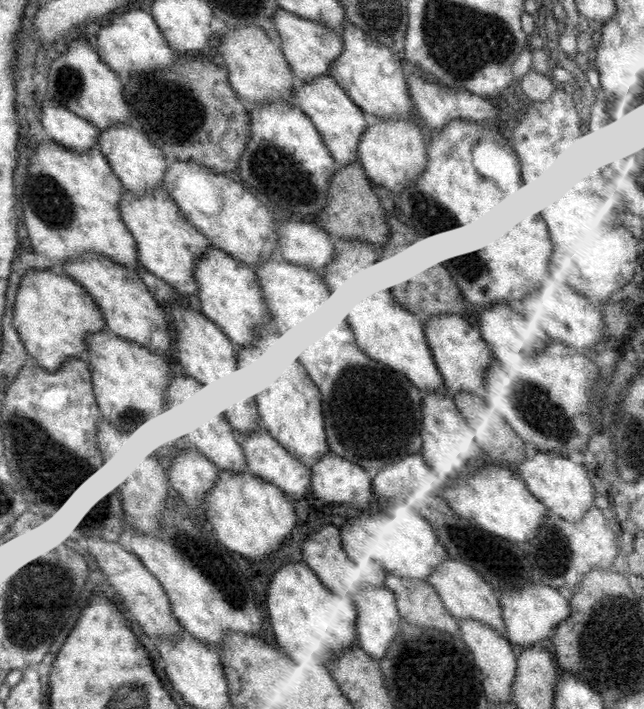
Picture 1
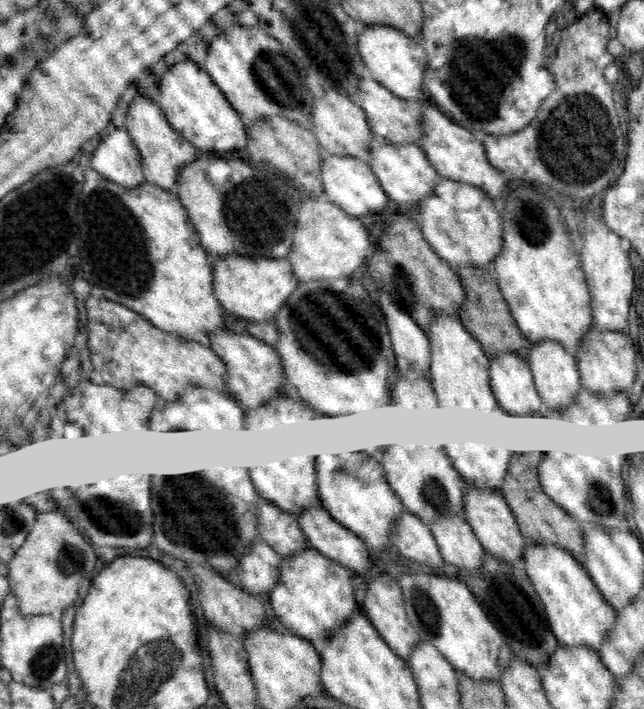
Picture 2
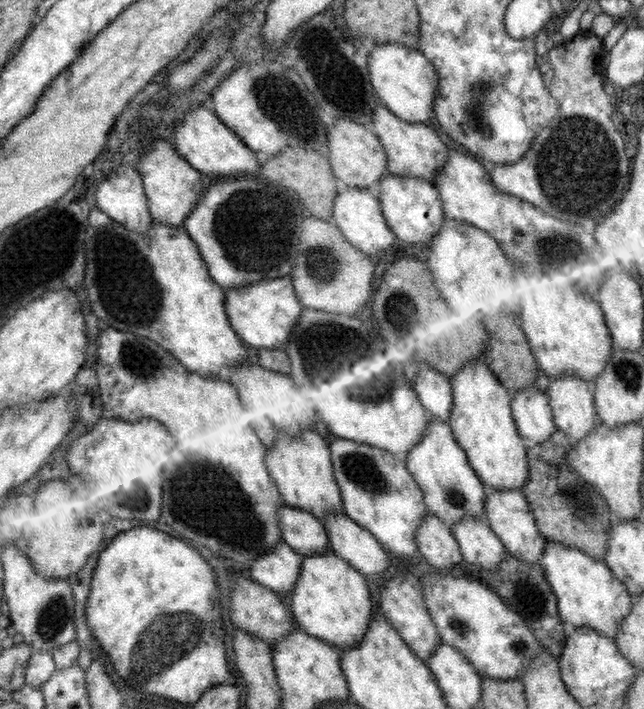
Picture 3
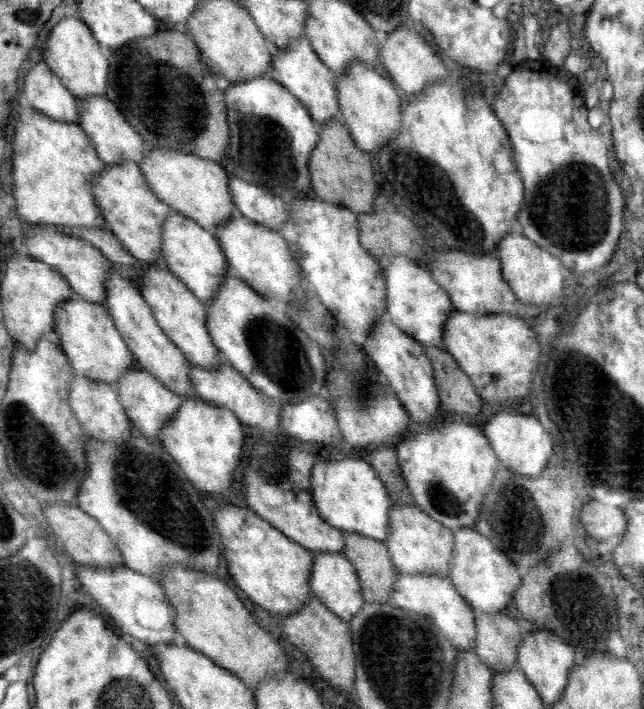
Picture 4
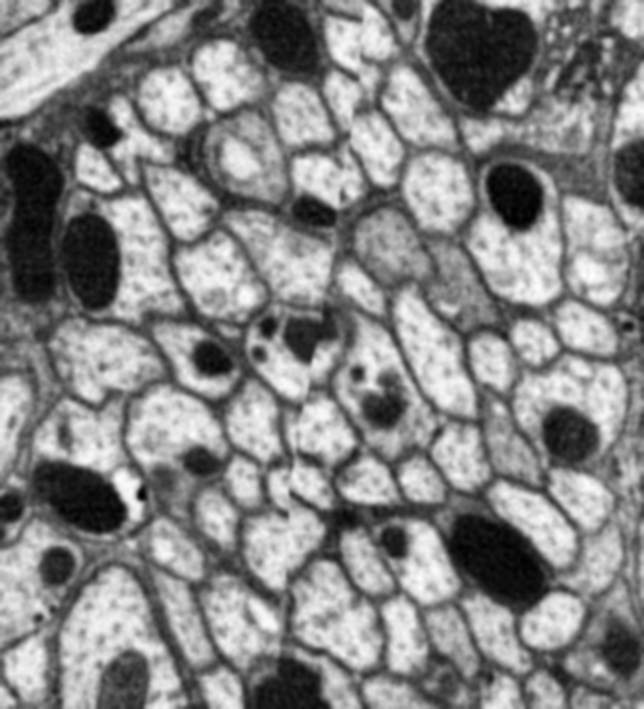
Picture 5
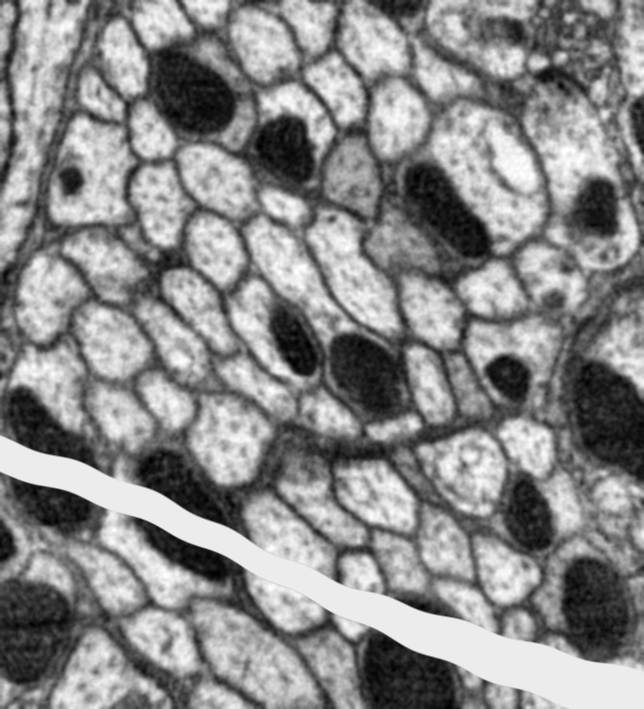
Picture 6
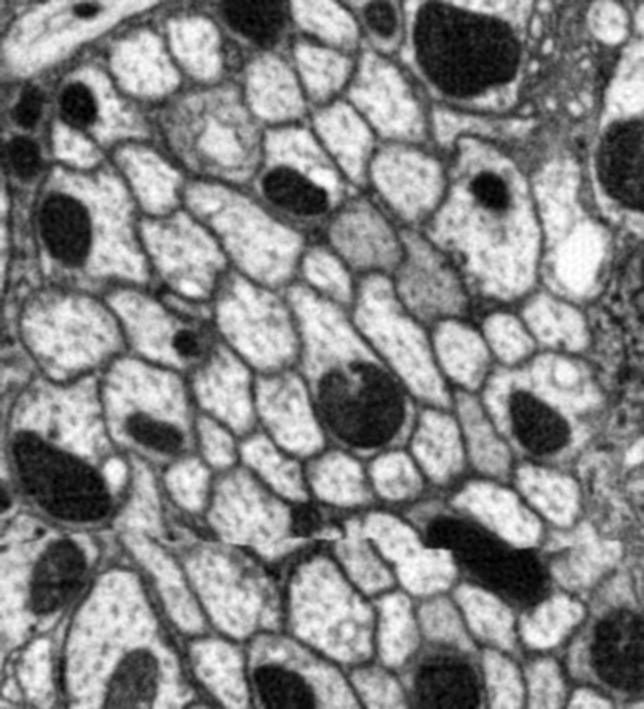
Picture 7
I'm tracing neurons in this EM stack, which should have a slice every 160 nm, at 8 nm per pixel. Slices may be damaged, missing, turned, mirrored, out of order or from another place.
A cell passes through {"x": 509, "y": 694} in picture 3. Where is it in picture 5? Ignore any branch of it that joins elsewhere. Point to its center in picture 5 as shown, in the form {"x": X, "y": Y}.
{"x": 447, "y": 626}

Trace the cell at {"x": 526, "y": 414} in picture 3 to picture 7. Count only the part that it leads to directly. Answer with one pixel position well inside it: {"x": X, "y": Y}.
{"x": 463, "y": 356}

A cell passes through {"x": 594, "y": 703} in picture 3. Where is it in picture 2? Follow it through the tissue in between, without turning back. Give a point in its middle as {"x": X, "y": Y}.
{"x": 579, "y": 689}

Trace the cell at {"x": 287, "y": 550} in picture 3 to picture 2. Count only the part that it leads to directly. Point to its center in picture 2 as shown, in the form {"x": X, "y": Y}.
{"x": 260, "y": 571}

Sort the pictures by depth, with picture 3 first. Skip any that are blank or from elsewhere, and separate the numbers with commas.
3, 2, 5, 7, 1, 6, 4

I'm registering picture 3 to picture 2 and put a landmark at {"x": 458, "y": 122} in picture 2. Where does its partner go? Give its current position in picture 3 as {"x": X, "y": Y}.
{"x": 453, "y": 138}

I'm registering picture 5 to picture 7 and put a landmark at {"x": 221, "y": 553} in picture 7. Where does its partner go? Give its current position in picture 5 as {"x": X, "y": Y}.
{"x": 207, "y": 564}

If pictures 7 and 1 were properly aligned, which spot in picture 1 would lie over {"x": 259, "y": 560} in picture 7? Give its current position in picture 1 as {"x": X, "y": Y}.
{"x": 253, "y": 582}

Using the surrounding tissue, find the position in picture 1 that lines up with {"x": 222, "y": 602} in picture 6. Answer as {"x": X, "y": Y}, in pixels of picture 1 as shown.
{"x": 228, "y": 618}

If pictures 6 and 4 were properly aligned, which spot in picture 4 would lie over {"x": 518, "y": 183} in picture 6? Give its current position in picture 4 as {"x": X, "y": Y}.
{"x": 508, "y": 189}

